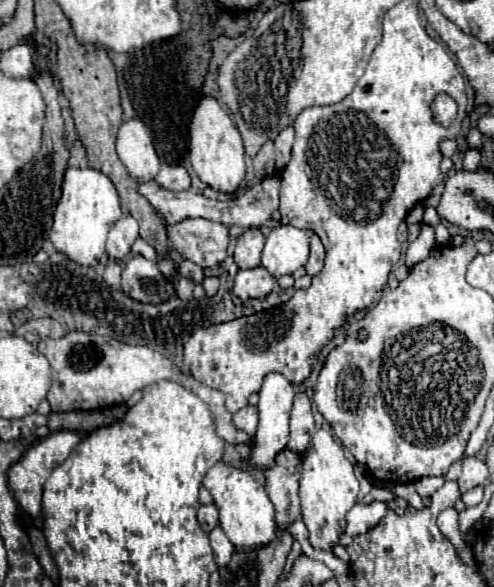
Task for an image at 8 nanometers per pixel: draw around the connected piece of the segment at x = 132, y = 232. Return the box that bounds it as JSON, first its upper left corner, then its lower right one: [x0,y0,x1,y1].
[106,213,138,261]

